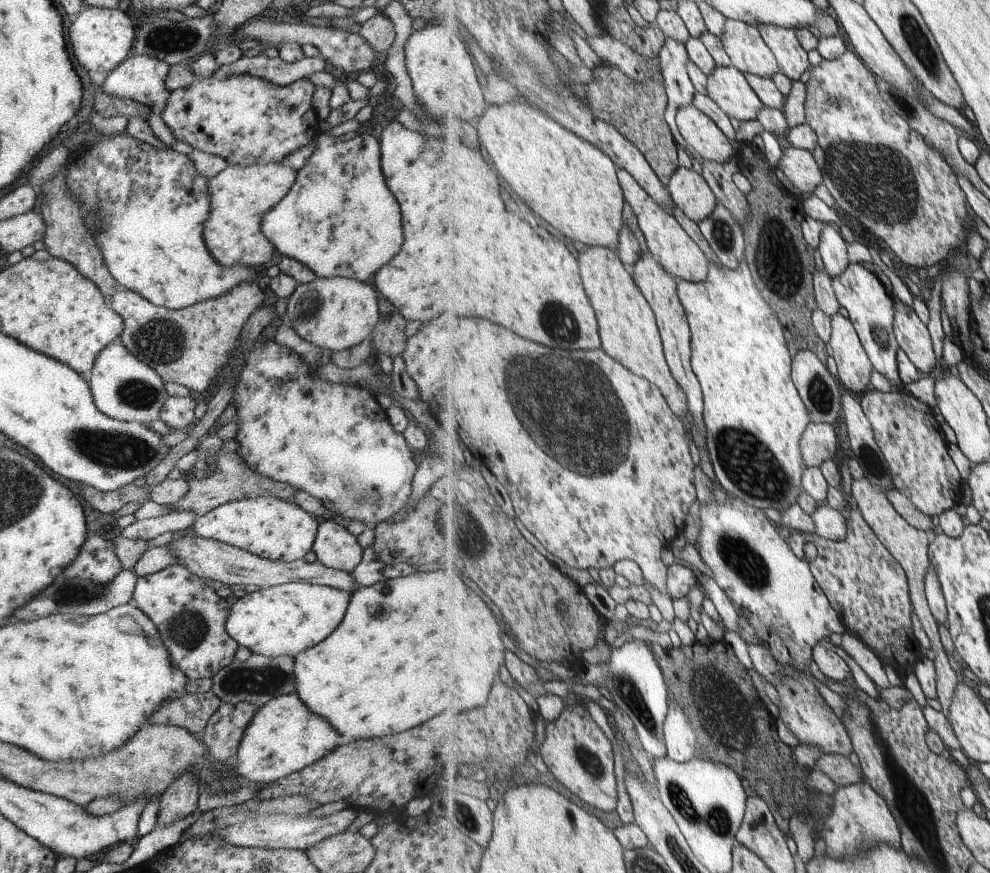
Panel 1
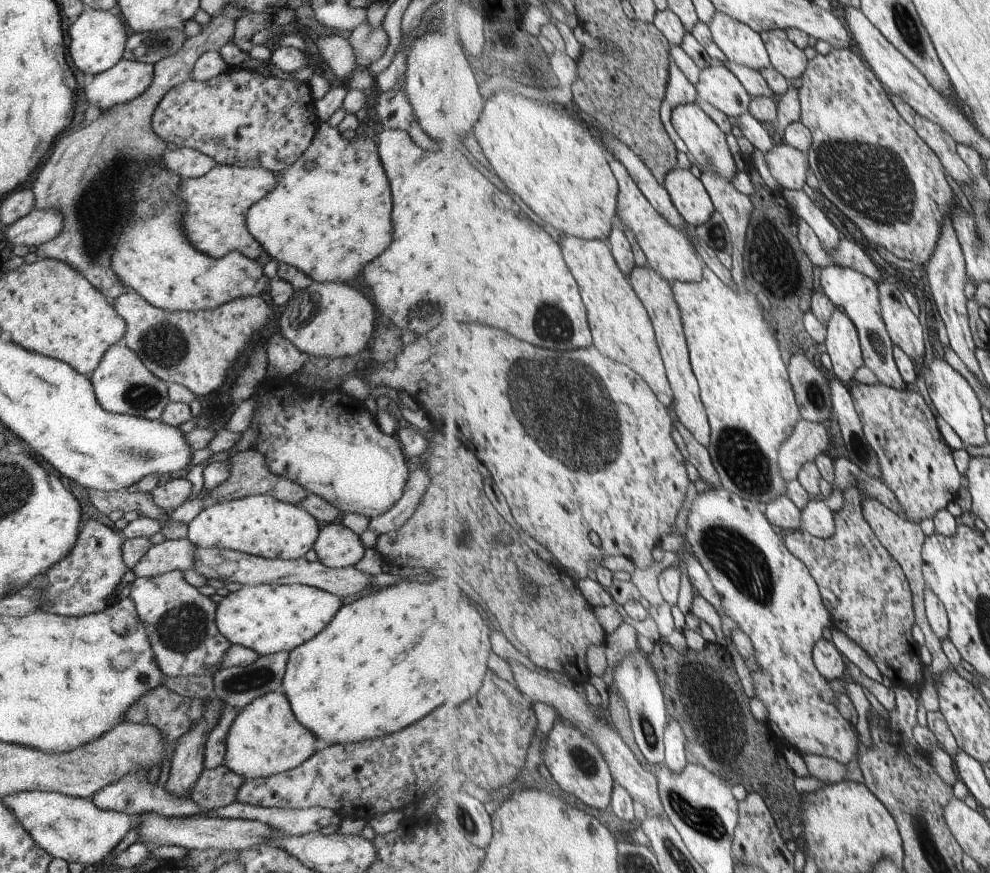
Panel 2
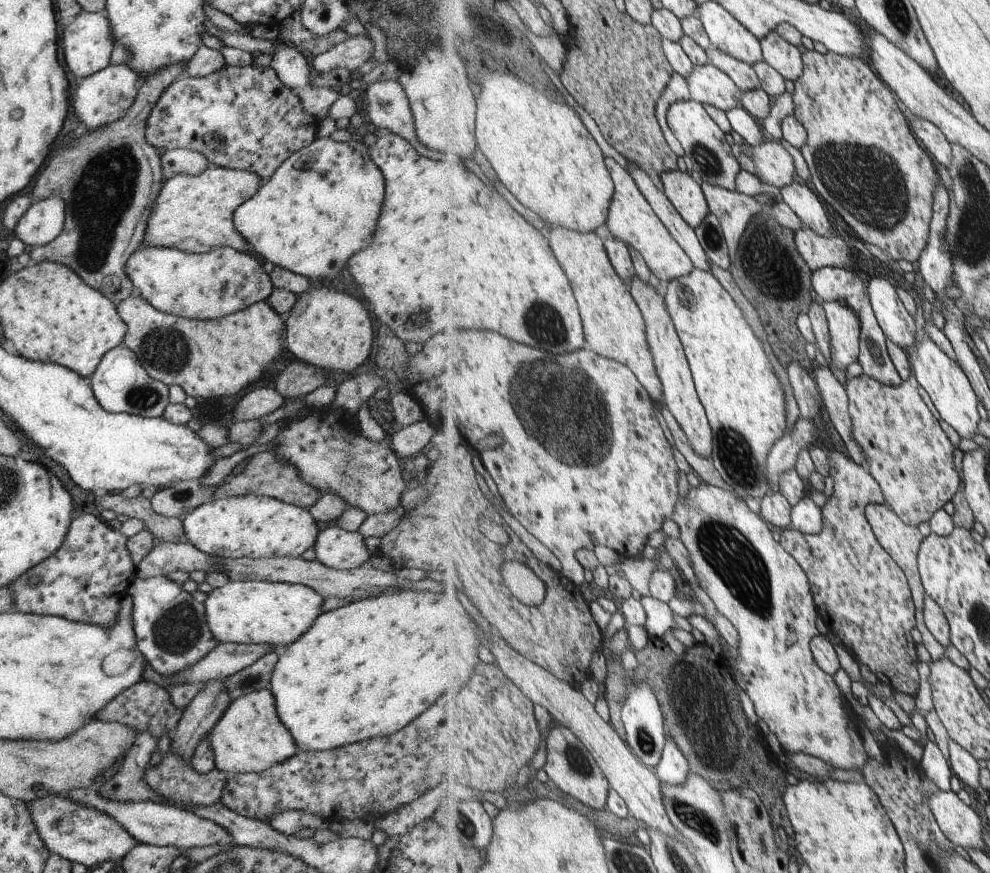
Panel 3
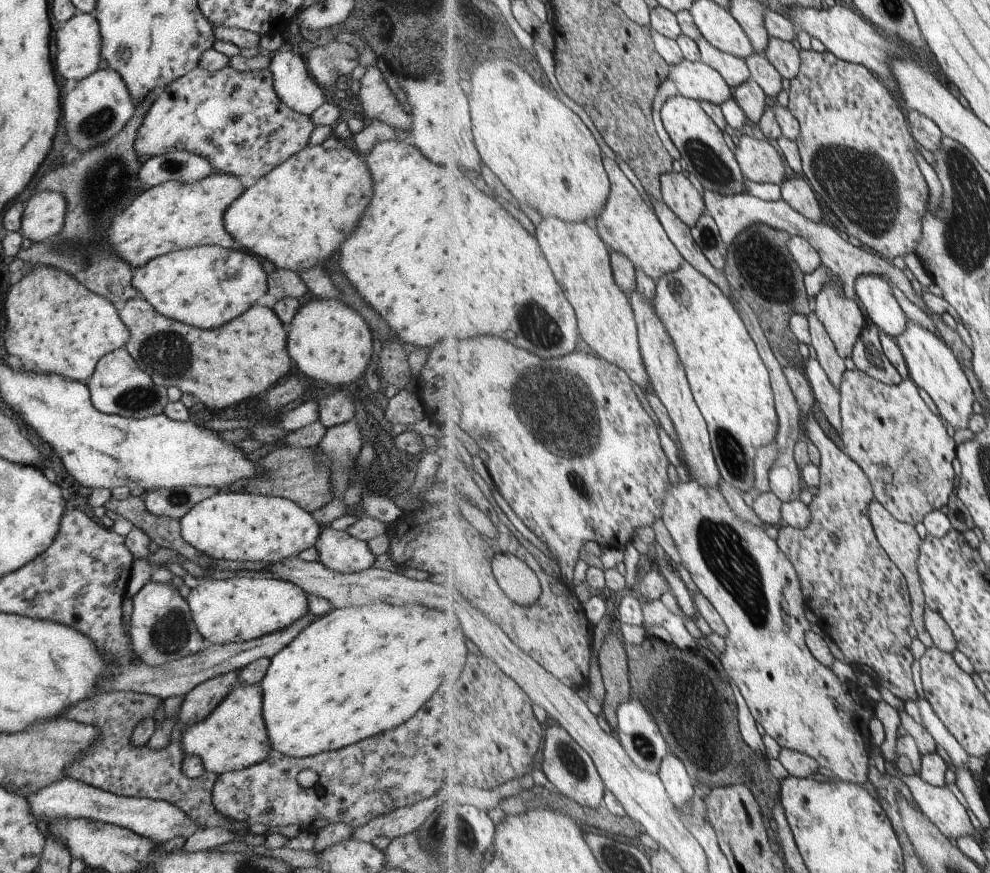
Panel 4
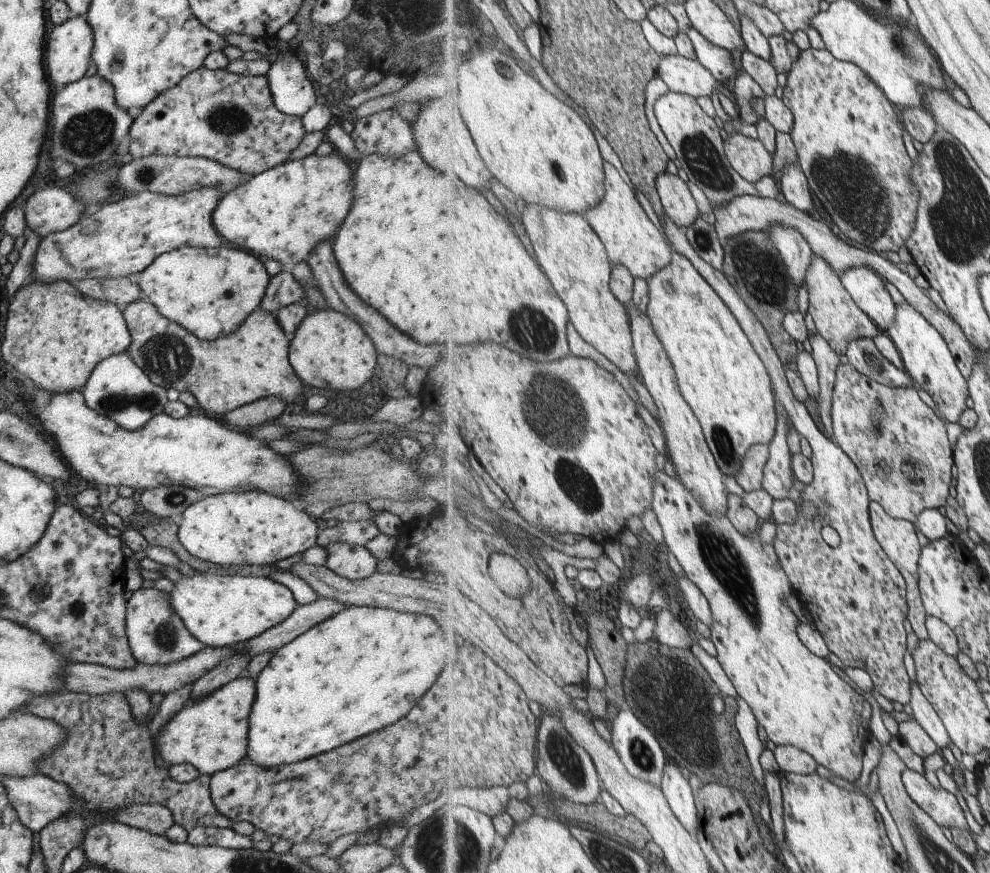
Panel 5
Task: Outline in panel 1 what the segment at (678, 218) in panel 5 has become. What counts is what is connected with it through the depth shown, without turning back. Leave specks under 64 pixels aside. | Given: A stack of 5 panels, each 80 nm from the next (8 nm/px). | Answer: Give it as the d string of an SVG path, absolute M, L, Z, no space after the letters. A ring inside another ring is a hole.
M698 165L693 169L679 167L667 189L676 205L699 224L711 217L717 206L718 198Z

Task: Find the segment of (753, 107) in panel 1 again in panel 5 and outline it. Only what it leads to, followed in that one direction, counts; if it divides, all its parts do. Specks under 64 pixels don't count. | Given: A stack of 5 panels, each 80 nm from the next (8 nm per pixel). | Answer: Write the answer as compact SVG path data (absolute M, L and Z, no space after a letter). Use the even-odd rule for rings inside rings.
M681 54L662 57L658 76L670 86L671 91L691 95L695 98L710 97L713 94L718 96L719 92L727 89L725 84L713 75L706 66L703 66L701 62L697 59L685 58Z

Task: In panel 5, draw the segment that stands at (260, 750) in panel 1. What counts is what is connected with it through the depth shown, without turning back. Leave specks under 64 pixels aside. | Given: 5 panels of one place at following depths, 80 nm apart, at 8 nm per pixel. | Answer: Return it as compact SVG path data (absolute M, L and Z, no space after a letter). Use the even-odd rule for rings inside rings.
M241 676L203 699L189 697L177 716L159 734L157 746L164 762L169 765L189 763L201 775L209 776L243 762L246 758L248 716L255 693L254 680Z

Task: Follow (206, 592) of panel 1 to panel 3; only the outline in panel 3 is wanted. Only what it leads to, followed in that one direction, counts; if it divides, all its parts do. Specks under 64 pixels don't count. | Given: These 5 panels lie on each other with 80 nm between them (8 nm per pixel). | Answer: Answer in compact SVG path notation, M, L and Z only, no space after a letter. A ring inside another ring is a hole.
M166 576L135 578L128 586L127 594L132 598L132 627L137 648L155 672L161 675L175 675L201 660L219 643L214 640L206 625L204 604L193 600L191 593L183 590L181 584L176 584Z

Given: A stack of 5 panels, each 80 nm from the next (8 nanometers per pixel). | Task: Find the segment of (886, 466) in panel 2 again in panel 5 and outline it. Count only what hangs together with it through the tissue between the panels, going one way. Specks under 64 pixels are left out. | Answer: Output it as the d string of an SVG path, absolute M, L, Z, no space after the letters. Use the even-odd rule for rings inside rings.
M851 363L839 365L833 390L832 421L836 443L856 462L864 476L871 501L885 507L893 518L913 524L924 510L947 504L953 484L954 448L949 444L945 420L925 405L916 387L892 387L874 381Z

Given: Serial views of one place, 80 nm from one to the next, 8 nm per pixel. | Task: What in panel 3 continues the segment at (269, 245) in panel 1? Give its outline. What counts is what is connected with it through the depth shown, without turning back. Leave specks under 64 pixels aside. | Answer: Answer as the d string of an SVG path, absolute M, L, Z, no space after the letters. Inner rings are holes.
M209 164L197 176L177 175L163 181L151 208L142 242L188 253L208 253L221 247L247 252L248 242L234 229L233 211L263 184L257 173Z

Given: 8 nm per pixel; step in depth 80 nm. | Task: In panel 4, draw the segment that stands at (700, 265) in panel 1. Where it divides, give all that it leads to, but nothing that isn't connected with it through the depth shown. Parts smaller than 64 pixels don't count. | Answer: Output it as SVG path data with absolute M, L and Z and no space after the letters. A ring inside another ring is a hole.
M605 157L604 165L608 170L612 192L605 210L602 210L602 214L592 223L597 232L609 248L625 253L637 270L644 271L644 274L656 282L666 274L679 271L686 258L668 235L647 196L643 194L643 188L639 192L635 188L635 182L631 182L625 176L625 172L619 168L619 164L613 158Z

